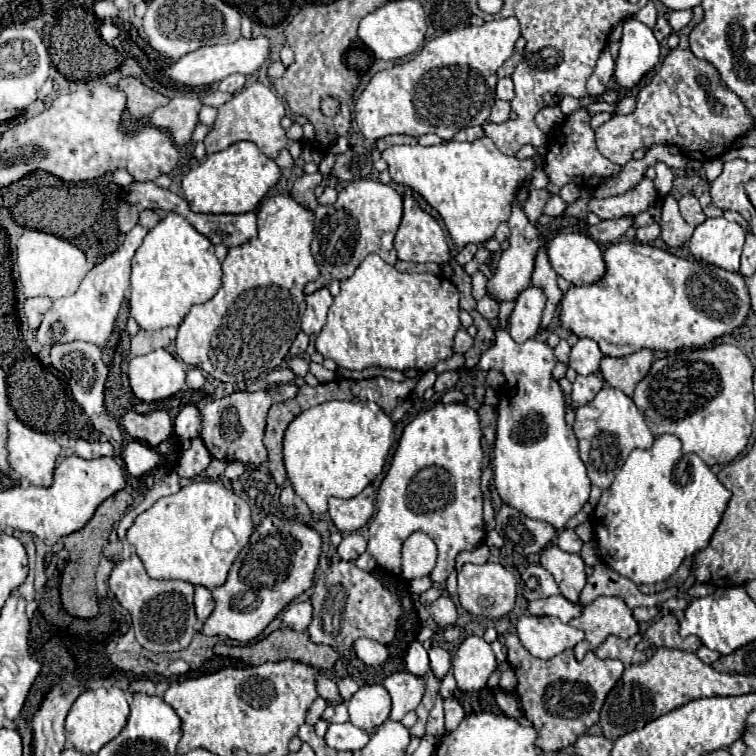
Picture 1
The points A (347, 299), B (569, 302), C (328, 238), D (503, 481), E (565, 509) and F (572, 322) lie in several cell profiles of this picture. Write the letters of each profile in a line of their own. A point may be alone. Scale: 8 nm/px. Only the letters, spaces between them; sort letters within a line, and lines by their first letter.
A
B F
C
D E

